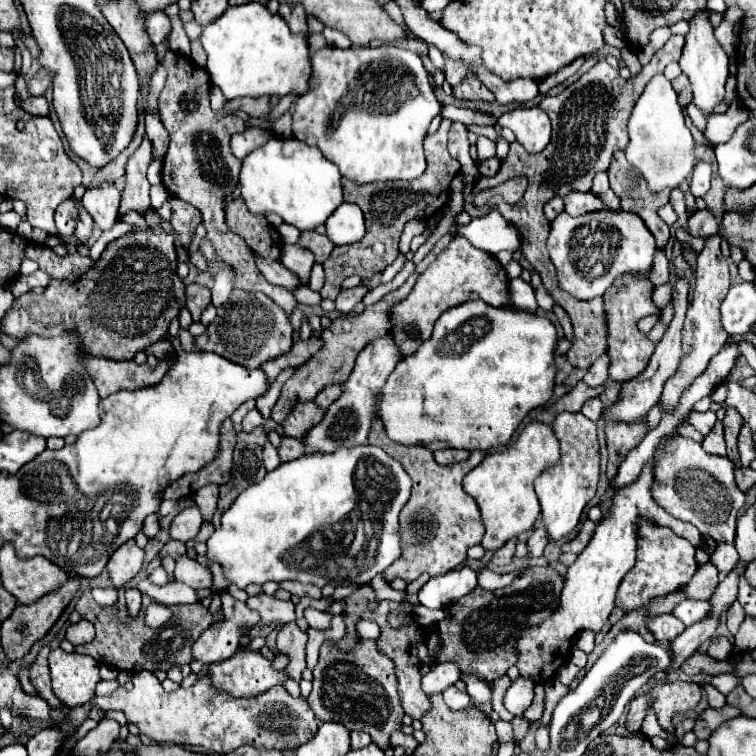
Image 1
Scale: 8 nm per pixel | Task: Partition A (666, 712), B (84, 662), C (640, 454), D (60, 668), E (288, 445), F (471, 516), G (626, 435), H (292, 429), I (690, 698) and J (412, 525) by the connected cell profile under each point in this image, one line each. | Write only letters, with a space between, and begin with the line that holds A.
A I
B D
C
E
F J
G
H

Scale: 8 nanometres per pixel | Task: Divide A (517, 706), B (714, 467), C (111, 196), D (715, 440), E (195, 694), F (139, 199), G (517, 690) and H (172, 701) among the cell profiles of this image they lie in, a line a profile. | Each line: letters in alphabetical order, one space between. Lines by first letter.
A G
B
C
D
E H
F

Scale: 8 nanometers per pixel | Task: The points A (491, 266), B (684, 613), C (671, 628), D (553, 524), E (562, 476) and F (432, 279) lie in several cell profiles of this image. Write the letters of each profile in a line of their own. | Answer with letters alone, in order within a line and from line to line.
A F
B
C
D E

